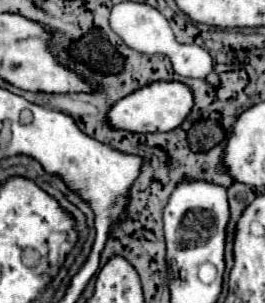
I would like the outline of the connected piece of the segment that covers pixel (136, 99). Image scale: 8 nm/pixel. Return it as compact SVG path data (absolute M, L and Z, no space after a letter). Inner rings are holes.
M155 81L139 91L127 95L125 99L117 101L109 111L109 123L115 129L125 129L133 133L155 133L155 131L171 131L177 129L195 105L193 91L179 81Z

